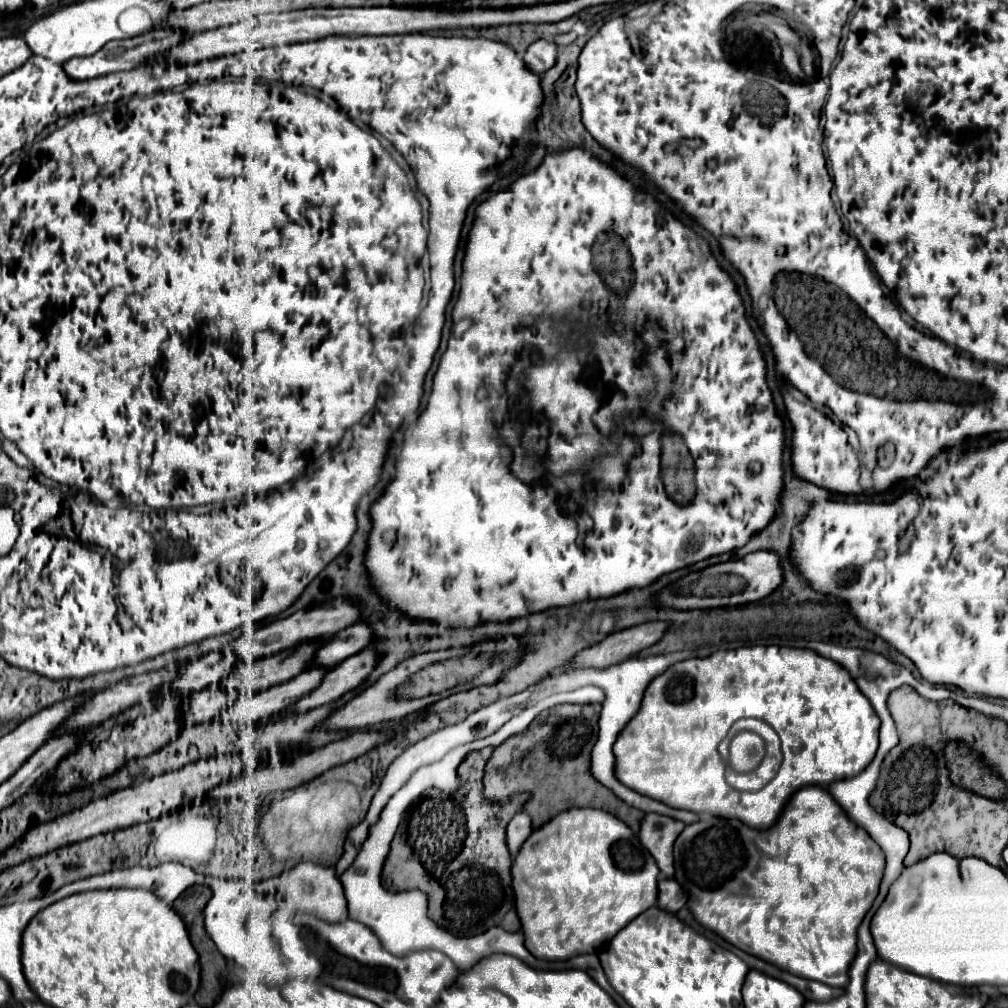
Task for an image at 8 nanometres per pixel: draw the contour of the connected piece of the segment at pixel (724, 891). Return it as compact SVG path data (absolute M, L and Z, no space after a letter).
M807 786L807 788L801 788L799 792L795 792L795 796L791 796L791 800L787 802L787 808L783 808L779 820L767 830L749 828L747 824L743 824L739 820L709 816L705 820L685 826L685 830L675 840L675 880L685 888L687 896L689 896L687 906L701 926L713 930L723 940L741 948L743 952L757 956L785 972L791 972L801 978L817 980L827 986L837 986L837 988L843 988L847 984L847 978L849 978L847 970L849 970L849 966L855 958L855 950L857 950L857 926L861 924L863 916L867 914L867 910L871 908L871 904L879 892L883 868L885 868L885 856L883 856L881 848L871 840L871 836L861 826L851 822L851 818L839 808L839 804L833 800L833 796L819 786Z

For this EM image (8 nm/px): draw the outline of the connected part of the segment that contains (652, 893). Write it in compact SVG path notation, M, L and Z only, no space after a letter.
M595 808L565 810L539 830L533 830L513 858L511 874L525 946L539 960L565 960L579 952L593 952L601 944L607 944L621 928L651 908L657 900L659 868L655 858L641 846L639 838L625 822Z

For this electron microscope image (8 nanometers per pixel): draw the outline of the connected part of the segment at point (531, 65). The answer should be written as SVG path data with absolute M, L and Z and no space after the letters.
M537 40L527 48L523 56L525 68L529 68L529 72L533 74L543 74L547 72L547 68L551 68L551 64L555 64L557 52L559 48L551 40Z

